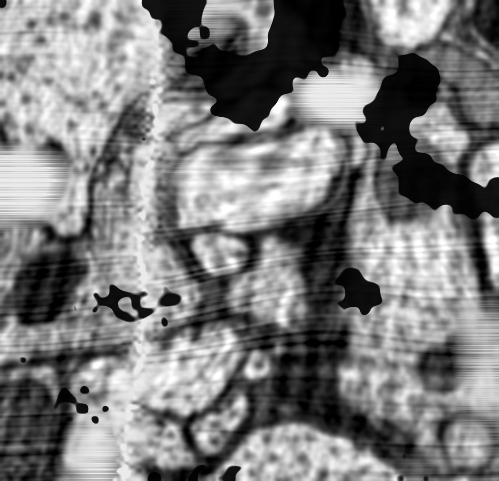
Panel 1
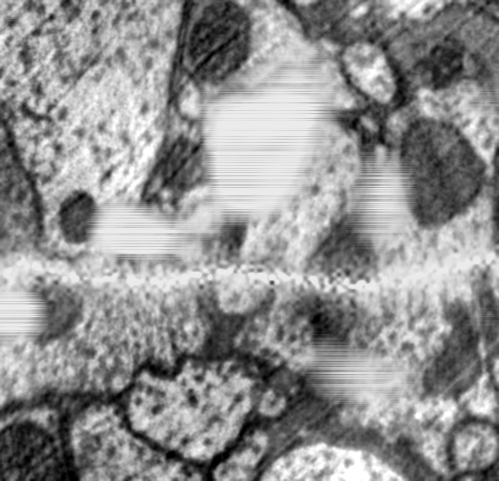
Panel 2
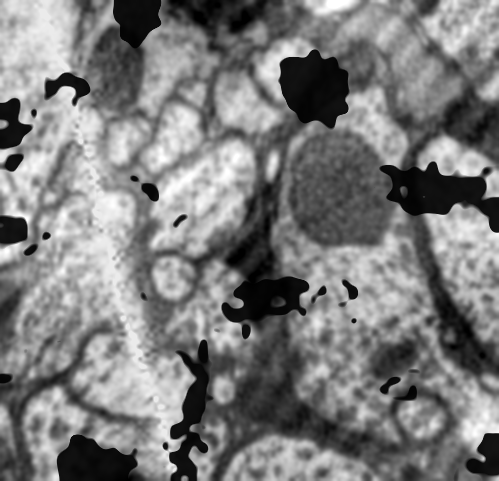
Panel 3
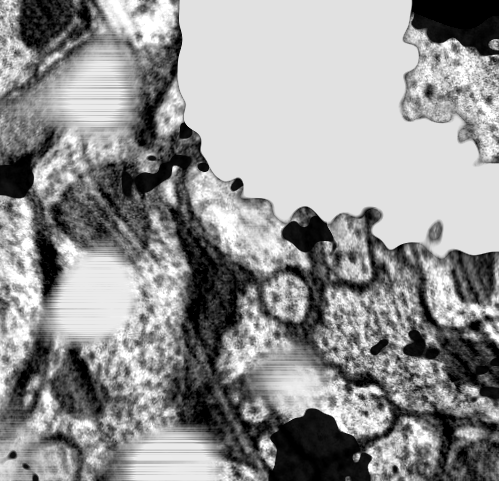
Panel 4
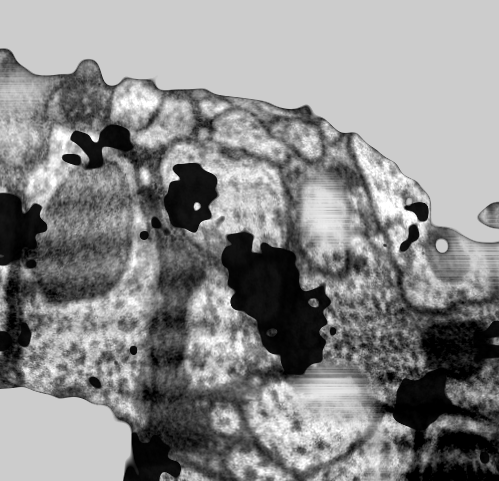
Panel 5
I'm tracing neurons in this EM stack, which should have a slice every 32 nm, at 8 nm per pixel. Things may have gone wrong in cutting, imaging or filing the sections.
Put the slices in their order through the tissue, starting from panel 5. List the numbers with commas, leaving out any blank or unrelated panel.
5, 3, 1, 4, 2

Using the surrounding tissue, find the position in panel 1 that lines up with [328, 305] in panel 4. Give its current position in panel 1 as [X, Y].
[175, 262]

